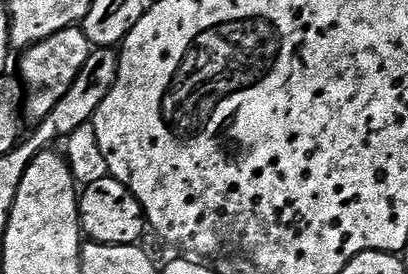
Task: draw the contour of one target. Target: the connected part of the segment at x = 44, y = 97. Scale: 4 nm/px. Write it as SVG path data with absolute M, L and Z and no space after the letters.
M75 26L60 30L52 34L52 38L44 38L44 42L36 42L21 53L22 61L19 62L17 71L26 91L24 116L27 121L37 122L52 114L52 106L56 106L56 102L68 94L68 86L76 82L76 74L80 74L84 62L88 62L91 51L90 39L81 27Z

